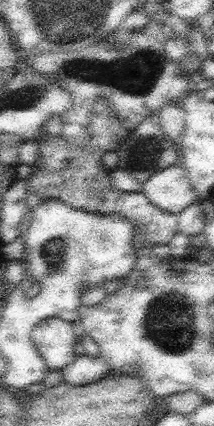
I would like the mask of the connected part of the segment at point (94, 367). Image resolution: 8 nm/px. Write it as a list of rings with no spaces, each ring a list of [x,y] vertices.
[[[81,352],[69,366],[62,369],[63,380],[71,386],[91,384],[105,378],[111,371],[112,368],[99,355],[92,357]]]

